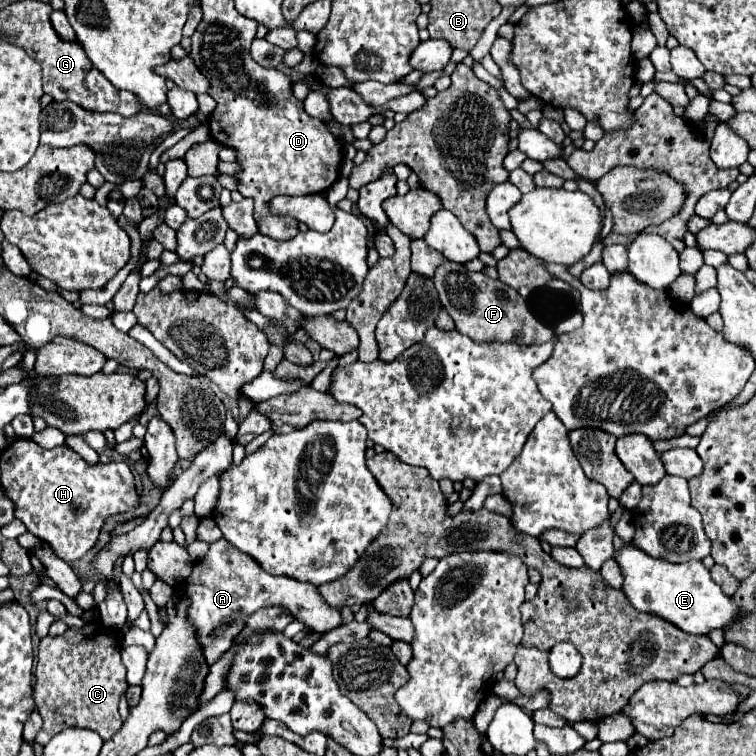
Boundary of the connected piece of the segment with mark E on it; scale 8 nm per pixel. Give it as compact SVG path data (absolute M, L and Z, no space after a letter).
M624 545L614 551L614 559L622 569L624 585L622 591L640 613L658 615L686 633L708 633L712 629L724 629L732 625L738 615L738 607L728 595L712 581L710 571L700 561L688 563L668 563L664 559L654 559L648 553L636 549L634 545Z

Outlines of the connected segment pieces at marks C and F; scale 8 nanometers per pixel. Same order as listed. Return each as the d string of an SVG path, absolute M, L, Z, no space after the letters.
M88 621L84 627L68 627L60 637L44 637L38 647L38 665L34 671L36 685L34 685L34 699L38 705L38 711L44 719L44 725L40 733L36 735L36 741L40 745L46 745L56 733L60 733L66 727L86 727L96 733L104 741L108 741L120 727L122 719L118 713L118 703L122 693L128 689L126 681L126 667L120 659L120 637L118 631L104 627L100 621Z
M446 261L444 265L440 265L440 271L436 271L434 275L434 285L440 293L444 309L454 319L456 329L476 343L500 341L516 345L534 345L546 343L556 335L550 327L542 325L532 315L526 301L520 297L516 289L504 285L498 279L490 279L484 273L472 273L460 263Z

